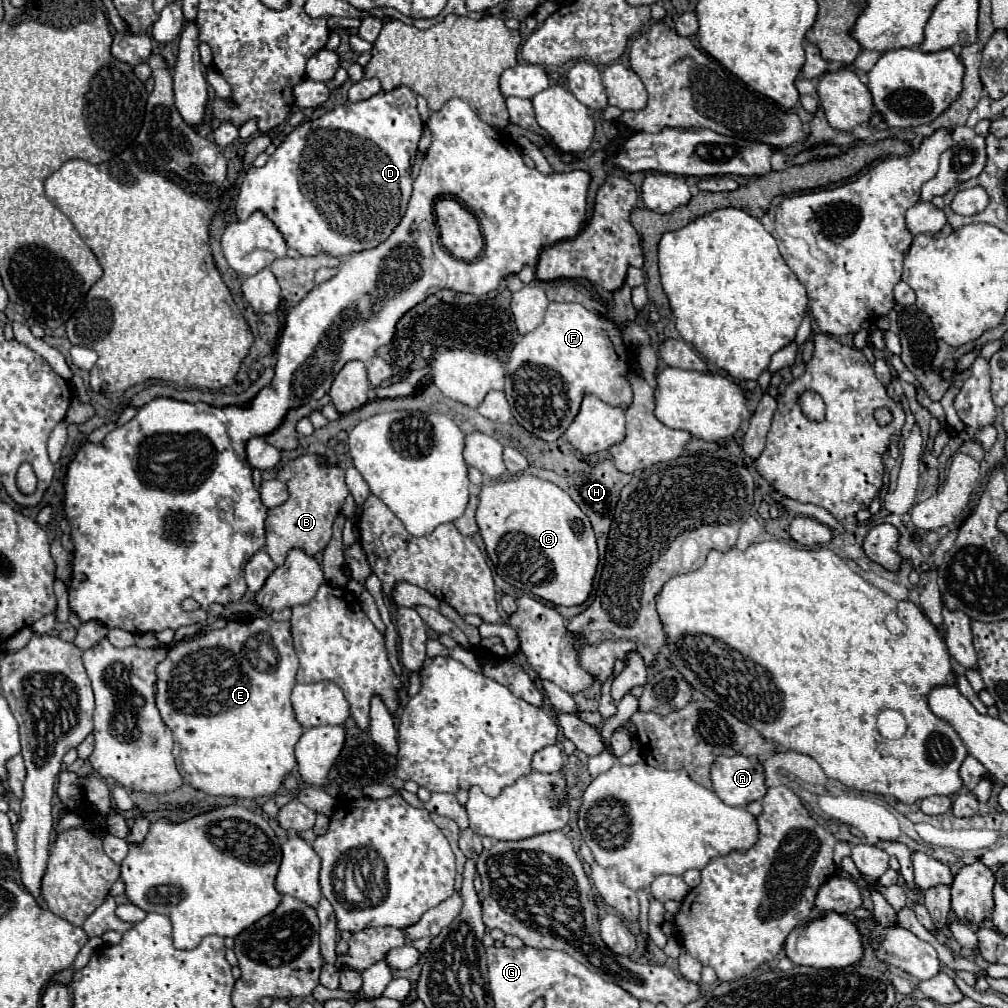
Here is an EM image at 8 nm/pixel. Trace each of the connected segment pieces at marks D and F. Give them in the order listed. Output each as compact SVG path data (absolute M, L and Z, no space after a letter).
M399 86L399 88L391 90L391 92L379 92L379 94L371 96L371 98L367 98L367 100L361 100L361 102L355 102L355 104L341 104L341 106L337 106L333 110L327 110L323 116L319 116L315 120L307 120L301 126L297 126L277 146L277 150L269 156L265 166L261 166L261 168L251 166L247 170L247 174L243 176L243 182L239 186L239 196L235 200L237 220L247 220L255 210L263 212L277 226L277 230L283 234L287 246L297 250L301 256L317 256L317 254L325 252L329 256L341 258L341 256L347 256L347 254L353 254L353 252L363 252L363 250L375 248L377 244L381 244L381 242L385 242L389 238L389 234L395 230L401 216L405 214L405 208L407 208L407 202L409 202L409 196L411 196L411 184L413 184L411 158L417 154L417 142L421 138L421 132L423 132L423 122L421 122L419 112L417 112L415 92L409 90L407 86Z
M551 302L543 324L525 334L511 350L505 366L505 394L513 418L525 430L547 442L555 442L577 416L585 392L613 406L627 408L633 398L627 382L629 370L621 330L611 320L585 310L581 304Z

